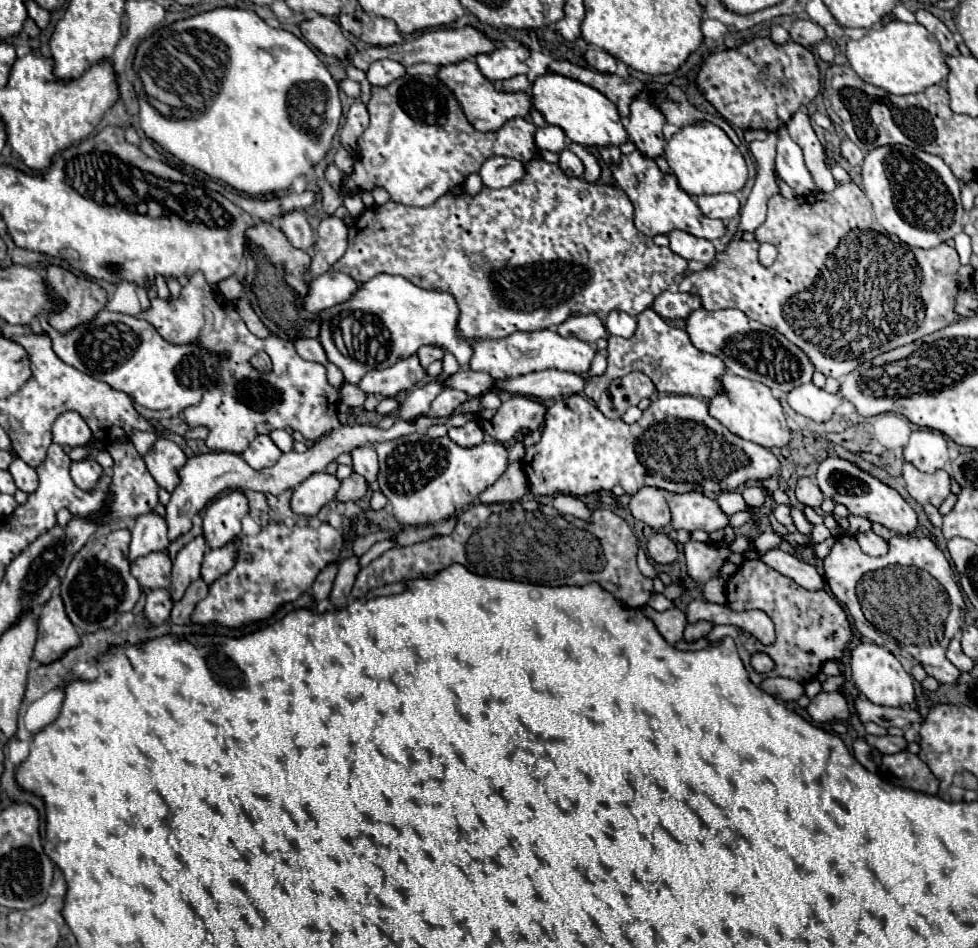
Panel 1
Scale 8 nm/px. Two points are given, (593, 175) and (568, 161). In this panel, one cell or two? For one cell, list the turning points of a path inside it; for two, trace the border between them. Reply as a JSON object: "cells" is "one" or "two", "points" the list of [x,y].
{"cells":"two","points":[[566,148],[569,148],[583,162],[583,178]]}

